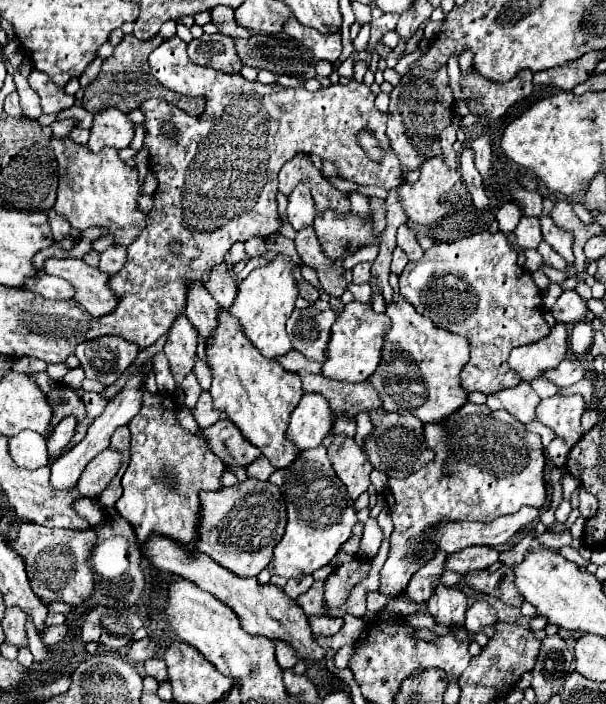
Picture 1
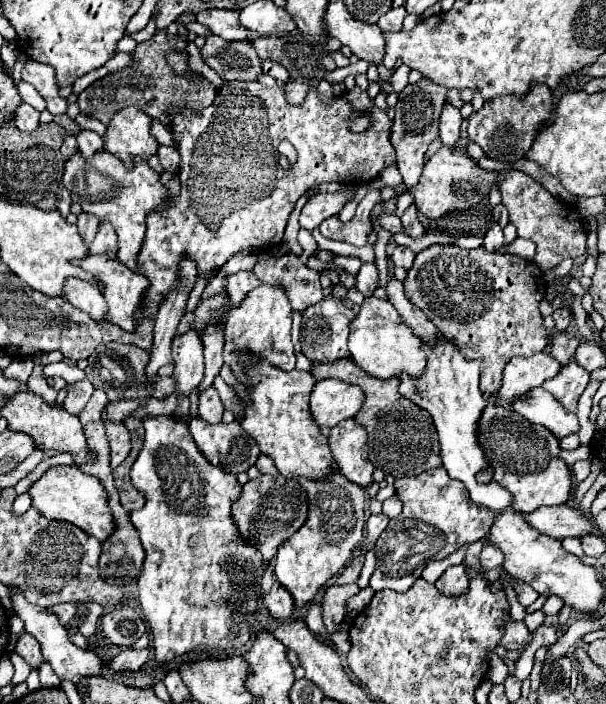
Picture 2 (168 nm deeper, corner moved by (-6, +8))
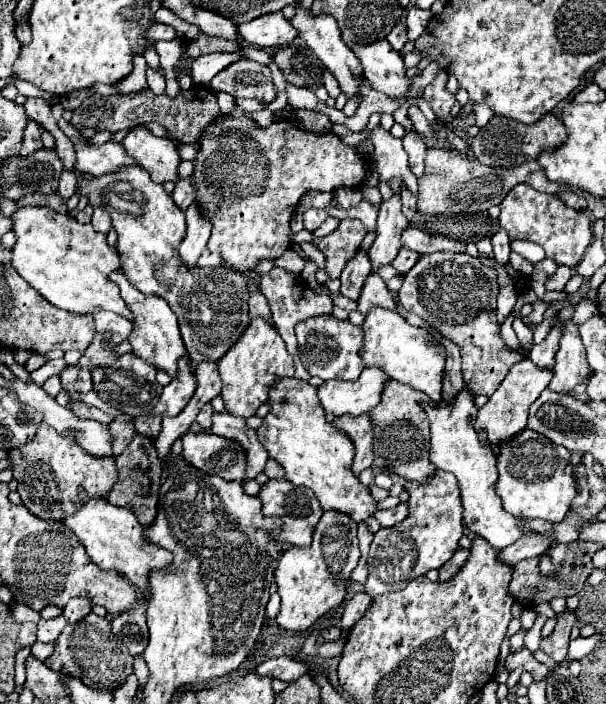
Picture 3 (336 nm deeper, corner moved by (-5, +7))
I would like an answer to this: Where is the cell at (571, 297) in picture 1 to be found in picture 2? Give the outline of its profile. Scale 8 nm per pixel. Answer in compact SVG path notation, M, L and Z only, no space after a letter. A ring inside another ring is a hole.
M555 310L553 320L555 320L555 330L565 332L571 324L571 310Z

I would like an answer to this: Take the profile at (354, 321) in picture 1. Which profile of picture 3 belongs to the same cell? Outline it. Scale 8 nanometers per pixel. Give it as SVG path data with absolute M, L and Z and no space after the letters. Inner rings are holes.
M372 307L368 311L362 331L364 345L360 349L360 357L366 367L378 367L388 377L426 393L432 401L440 401L444 351L436 345L436 341L432 341L430 333L420 327L412 327L400 313L384 307Z

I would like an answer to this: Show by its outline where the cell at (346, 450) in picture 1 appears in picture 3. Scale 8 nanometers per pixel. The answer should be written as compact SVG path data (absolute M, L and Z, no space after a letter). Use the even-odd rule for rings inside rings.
M344 415L344 417L336 417L332 423L338 431L346 433L350 437L350 441L354 443L356 455L354 455L354 463L352 463L352 471L358 477L364 469L372 467L374 461L374 453L372 453L372 423L368 415Z

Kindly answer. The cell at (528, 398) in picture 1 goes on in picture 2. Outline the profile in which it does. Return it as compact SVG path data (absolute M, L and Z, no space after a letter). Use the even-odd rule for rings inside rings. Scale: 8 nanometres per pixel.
M535 388L529 394L525 394L521 400L515 400L513 410L525 416L529 422L549 428L553 436L557 436L559 440L579 432L577 414L565 412L565 408L561 408L555 396L543 388Z

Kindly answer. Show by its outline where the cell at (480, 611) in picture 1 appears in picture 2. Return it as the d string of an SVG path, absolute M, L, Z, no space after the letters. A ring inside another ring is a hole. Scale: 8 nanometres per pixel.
M509 618L503 634L503 646L507 650L521 650L527 646L527 642L529 642L527 626L523 622L515 622L513 618Z

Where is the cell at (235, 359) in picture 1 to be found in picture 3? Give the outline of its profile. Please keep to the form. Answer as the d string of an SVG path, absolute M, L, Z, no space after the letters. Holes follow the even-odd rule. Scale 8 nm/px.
M284 377L272 383L266 403L270 405L270 413L262 419L256 435L268 455L284 467L286 479L294 485L312 489L322 509L348 513L356 523L370 517L376 511L376 501L350 469L354 445L344 433L326 423L324 411L316 401L316 387L296 377Z

